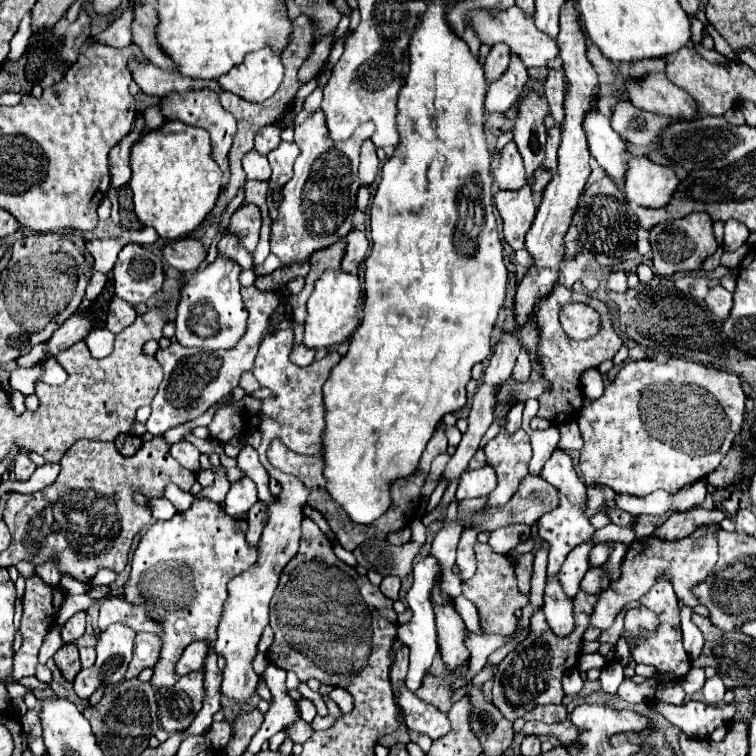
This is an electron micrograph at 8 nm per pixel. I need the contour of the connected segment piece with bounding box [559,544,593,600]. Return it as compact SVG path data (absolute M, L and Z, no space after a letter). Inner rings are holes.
M579 544L579 548L573 548L569 552L569 556L565 558L561 572L559 572L559 582L563 586L563 592L573 600L579 592L579 584L585 576L585 572L589 570L589 562L587 562L587 554L593 548L593 544Z

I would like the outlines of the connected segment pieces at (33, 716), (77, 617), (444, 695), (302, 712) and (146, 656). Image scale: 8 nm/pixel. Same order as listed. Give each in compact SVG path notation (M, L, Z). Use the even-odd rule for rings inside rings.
M37 708L33 712L27 712L19 720L23 724L23 732L27 732L31 736L41 736L41 724L39 724L39 710Z
M85 612L73 614L73 616L61 626L61 640L63 640L63 642L75 642L77 638L81 638L83 632L85 632L85 618L87 618Z
M427 676L423 680L423 686L415 694L417 694L417 698L421 698L427 704L433 704L441 712L449 712L449 708L451 708L451 696L453 696L453 692L449 690L447 682L443 684L435 676Z
M299 698L299 700L295 700L295 702L297 702L297 706L299 706L299 716L301 716L303 720L311 722L311 720L315 718L315 714L317 714L315 704L313 704L311 700L307 700L307 698Z
M139 632L135 638L135 650L133 650L133 660L127 668L125 678L135 678L143 668L153 668L155 660L159 660L159 652L161 652L161 640L157 634L149 634L149 632Z

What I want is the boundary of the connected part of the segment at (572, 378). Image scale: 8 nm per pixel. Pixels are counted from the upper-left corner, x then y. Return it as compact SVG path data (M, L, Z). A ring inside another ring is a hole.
M555 286L551 296L547 296L537 312L535 312L535 318L537 318L537 328L539 328L539 346L537 346L537 360L539 364L543 366L543 378L551 384L551 388L537 398L539 402L539 412L537 416L553 422L553 424L563 424L563 422L571 422L579 416L581 408L583 408L583 392L581 392L581 372L583 370L589 370L589 368L599 368L599 364L607 358L613 358L617 354L617 350L621 348L621 336L613 330L611 326L611 312L609 308L587 296L587 294L577 294L573 290L567 290L563 286ZM569 302L581 302L581 304L587 304L591 306L593 310L599 312L599 318L601 318L601 328L599 332L591 338L591 340L581 340L581 342L575 342L575 340L569 340L565 336L565 332L561 330L561 324L559 324L559 308L563 304L569 304Z

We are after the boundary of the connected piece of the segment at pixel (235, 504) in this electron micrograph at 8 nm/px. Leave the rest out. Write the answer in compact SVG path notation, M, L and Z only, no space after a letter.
M243 476L241 480L231 484L231 490L225 498L225 510L229 516L245 514L251 510L255 502L257 502L257 486L251 478Z

